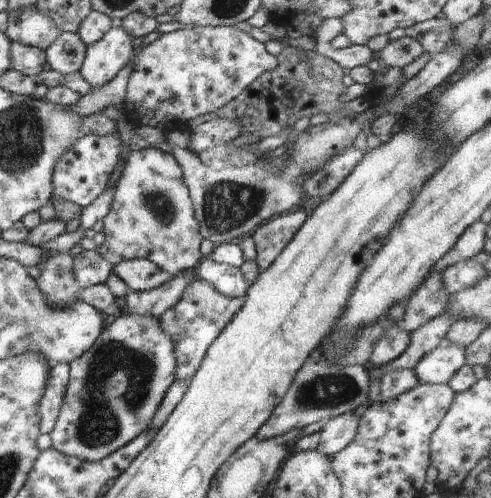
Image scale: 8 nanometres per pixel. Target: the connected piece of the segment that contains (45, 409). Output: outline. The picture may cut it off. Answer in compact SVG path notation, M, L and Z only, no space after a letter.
M60 363L51 367L46 388L40 398L39 406L36 407L40 434L49 433L54 428L66 394L68 381L69 364Z

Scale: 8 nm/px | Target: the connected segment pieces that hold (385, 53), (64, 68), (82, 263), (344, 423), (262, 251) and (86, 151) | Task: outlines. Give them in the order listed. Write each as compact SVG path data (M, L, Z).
M402 33L396 40L388 41L388 44L379 52L379 57L384 65L401 69L416 60L424 51L420 41Z
M61 31L45 53L52 70L67 75L79 72L85 59L86 49L87 46L76 33Z
M83 249L73 258L73 273L80 290L108 283L113 267L97 249Z
M352 412L330 419L320 431L320 443L317 451L332 458L344 450L358 432L359 418L355 412Z
M295 208L262 223L255 230L252 234L257 252L255 261L261 271L265 271L276 260L306 219L302 208Z
M116 132L108 136L82 135L59 158L53 170L51 200L74 202L84 208L92 204L110 182L110 176L116 168L122 154L120 134Z

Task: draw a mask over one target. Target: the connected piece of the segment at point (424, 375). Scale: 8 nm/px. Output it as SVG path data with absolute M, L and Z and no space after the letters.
M444 338L432 352L425 354L413 369L420 383L448 385L465 362L465 348Z

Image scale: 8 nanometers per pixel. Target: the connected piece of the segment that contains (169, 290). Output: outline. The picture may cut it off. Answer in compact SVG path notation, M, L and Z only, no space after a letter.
M195 270L179 272L162 286L148 292L129 291L125 296L126 306L122 309L122 314L159 320L166 309L172 308L180 300L188 283L196 277Z

